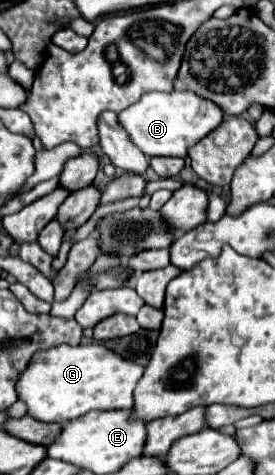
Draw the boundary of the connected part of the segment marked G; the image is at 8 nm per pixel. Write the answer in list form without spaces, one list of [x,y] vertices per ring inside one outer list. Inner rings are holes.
[[[79,344],[79,346],[53,346],[51,350],[37,352],[27,370],[21,374],[17,382],[17,394],[27,404],[29,414],[41,422],[69,422],[87,414],[89,410],[117,410],[117,408],[133,408],[133,388],[137,380],[143,376],[145,366],[137,362],[129,362],[121,358],[121,354],[105,348],[103,344]]]

